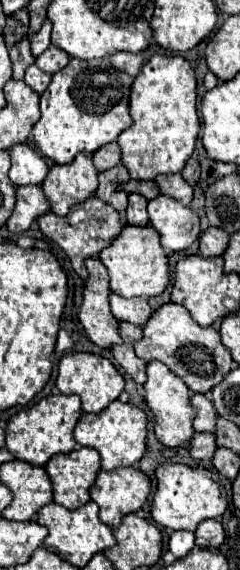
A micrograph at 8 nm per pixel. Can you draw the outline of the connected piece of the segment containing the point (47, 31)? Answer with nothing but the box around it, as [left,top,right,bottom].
[29,19,51,57]

